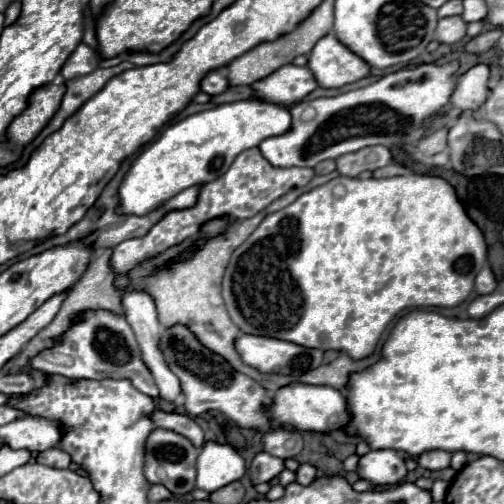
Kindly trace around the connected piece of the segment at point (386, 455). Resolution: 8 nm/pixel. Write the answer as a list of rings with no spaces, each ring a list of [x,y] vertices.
[[[394,449],[368,451],[360,457],[358,475],[372,485],[396,485],[406,477],[404,457]]]

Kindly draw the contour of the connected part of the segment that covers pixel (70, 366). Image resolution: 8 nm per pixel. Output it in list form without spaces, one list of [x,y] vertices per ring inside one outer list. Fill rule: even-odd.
[[[82,311],[72,319],[72,325],[60,335],[60,339],[50,347],[40,351],[32,361],[30,369],[38,369],[44,373],[58,373],[74,379],[130,379],[136,389],[150,397],[158,397],[158,387],[142,361],[140,347],[132,329],[128,327],[124,315],[112,311]]]

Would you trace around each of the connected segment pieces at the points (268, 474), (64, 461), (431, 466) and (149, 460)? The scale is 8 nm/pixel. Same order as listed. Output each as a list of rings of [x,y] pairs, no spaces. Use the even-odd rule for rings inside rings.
[[[262,451],[262,453],[258,453],[258,455],[252,459],[248,473],[250,473],[252,485],[258,485],[258,483],[268,483],[268,481],[272,481],[272,479],[278,477],[284,469],[286,469],[284,459],[272,457],[270,453]]]
[[[48,449],[36,455],[36,461],[48,467],[56,467],[56,469],[66,469],[70,465],[70,455],[60,451],[60,449]]]
[[[426,451],[418,457],[418,465],[428,471],[442,471],[450,467],[450,457],[448,451]]]
[[[154,429],[146,441],[146,469],[144,475],[148,483],[164,485],[174,497],[184,497],[194,491],[196,481],[196,457],[200,449],[194,447],[186,437],[168,431],[168,429]]]

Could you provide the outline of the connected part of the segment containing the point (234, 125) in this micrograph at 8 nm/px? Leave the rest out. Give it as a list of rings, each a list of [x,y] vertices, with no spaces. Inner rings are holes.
[[[256,99],[216,105],[172,123],[148,145],[124,173],[118,187],[118,215],[148,215],[164,201],[192,185],[204,185],[224,175],[238,153],[258,147],[262,139],[282,135],[290,129],[290,111]]]

